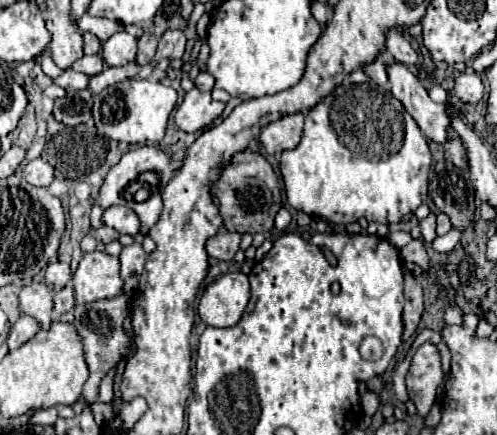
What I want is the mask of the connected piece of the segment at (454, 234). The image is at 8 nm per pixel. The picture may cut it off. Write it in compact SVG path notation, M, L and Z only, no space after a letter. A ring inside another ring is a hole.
M451 228L451 232L447 232L445 236L435 238L431 246L433 246L435 252L445 252L445 254L449 254L449 252L453 252L453 248L455 248L455 244L457 244L459 240L461 240L461 232L455 230L455 228Z

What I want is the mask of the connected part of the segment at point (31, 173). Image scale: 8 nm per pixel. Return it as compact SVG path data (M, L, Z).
M37 158L37 160L27 162L27 166L23 168L23 176L29 184L47 188L53 182L53 166L47 160Z

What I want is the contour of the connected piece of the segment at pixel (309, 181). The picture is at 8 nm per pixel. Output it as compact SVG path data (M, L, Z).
M367 82L367 84L343 84L339 88L335 88L319 106L315 106L313 110L309 110L309 114L305 116L305 128L301 134L301 142L295 150L285 150L281 154L281 176L285 182L285 194L287 194L287 202L305 214L311 216L321 216L325 220L329 220L335 226L343 226L349 222L357 222L359 218L367 218L369 222L381 222L381 224L399 224L401 218L405 214L413 214L425 200L427 200L427 186L429 186L429 168L431 168L431 152L429 152L429 144L425 140L425 136L421 134L421 130L417 128L415 120L405 112L403 104L391 94L387 92L383 86L375 84L375 82Z

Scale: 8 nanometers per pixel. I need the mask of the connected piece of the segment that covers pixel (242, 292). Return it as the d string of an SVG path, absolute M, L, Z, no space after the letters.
M243 272L225 274L207 286L199 302L199 316L207 326L231 328L249 302L249 280Z

